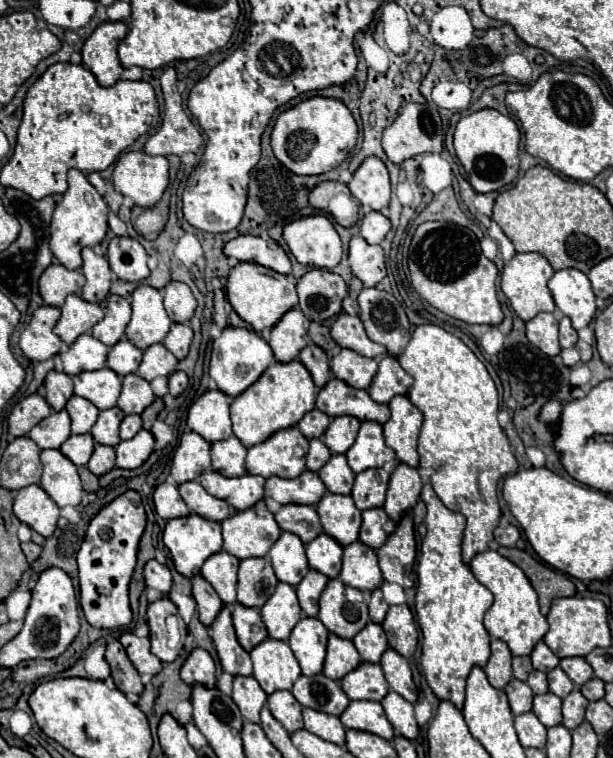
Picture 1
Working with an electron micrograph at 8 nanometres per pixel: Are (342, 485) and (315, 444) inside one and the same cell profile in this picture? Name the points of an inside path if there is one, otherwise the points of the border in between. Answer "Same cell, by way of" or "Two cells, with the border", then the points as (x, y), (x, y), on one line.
Two cells, with the border (318, 474), (320, 472), (320, 469), (322, 469), (322, 467), (326, 465), (326, 463), (330, 460), (330, 457), (333, 454)

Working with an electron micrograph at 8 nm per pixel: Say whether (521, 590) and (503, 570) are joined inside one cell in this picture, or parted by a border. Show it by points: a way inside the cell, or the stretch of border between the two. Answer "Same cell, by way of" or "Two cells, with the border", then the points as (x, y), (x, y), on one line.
Same cell, by way of (522, 592), (516, 595)

